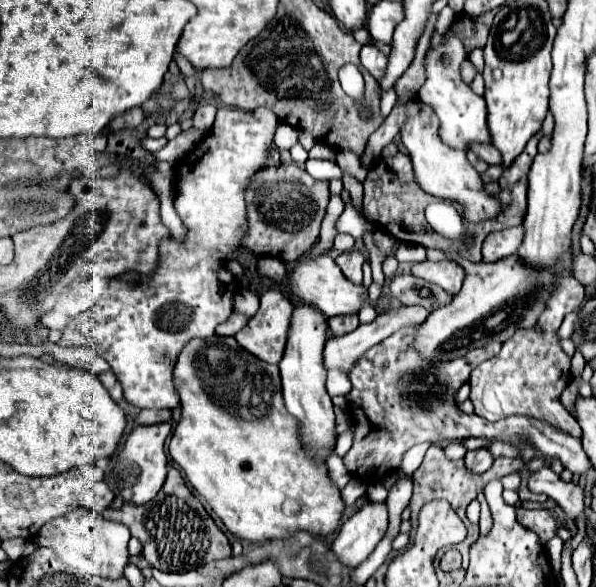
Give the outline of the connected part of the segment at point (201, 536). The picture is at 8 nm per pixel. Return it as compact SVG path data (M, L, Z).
M169 467L167 481L153 501L145 505L123 503L119 511L105 509L103 517L127 525L131 535L141 541L143 557L147 559L147 563L161 571L187 571L215 559L231 557L227 535L215 525L199 499L193 497L175 467Z

